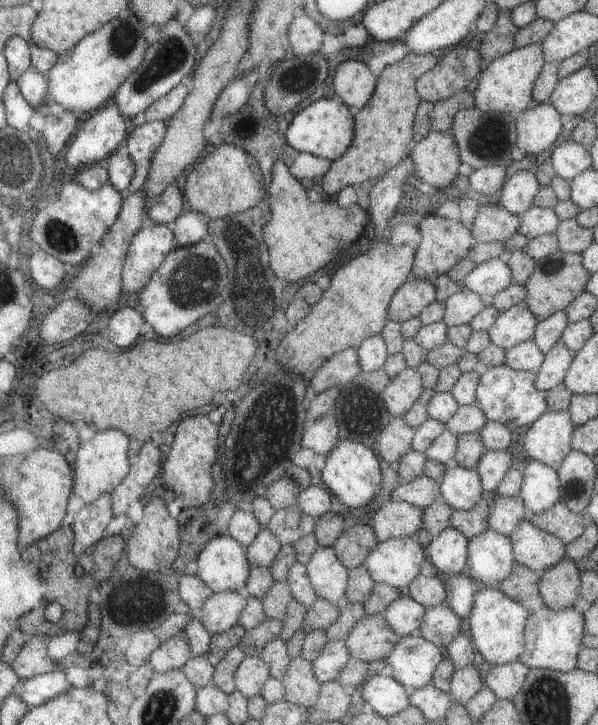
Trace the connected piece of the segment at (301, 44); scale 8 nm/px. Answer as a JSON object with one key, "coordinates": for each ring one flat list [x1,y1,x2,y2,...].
{"coordinates":[[298,12,287,28,287,40,292,56,313,54,321,42,321,28,313,18]]}

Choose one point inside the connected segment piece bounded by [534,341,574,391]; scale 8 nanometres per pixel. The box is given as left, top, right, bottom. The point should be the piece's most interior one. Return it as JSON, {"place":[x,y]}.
{"place":[551,371]}

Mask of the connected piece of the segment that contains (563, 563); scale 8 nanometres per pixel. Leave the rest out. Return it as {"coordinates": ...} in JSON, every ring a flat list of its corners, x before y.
{"coordinates":[[565,555,551,568,540,571,538,594,551,610,573,607,579,597,579,572,574,560]]}

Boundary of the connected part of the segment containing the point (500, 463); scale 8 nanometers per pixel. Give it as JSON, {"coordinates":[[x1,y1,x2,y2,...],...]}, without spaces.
{"coordinates":[[512,450,485,451,474,466,483,492,495,492,497,484,510,469]]}

